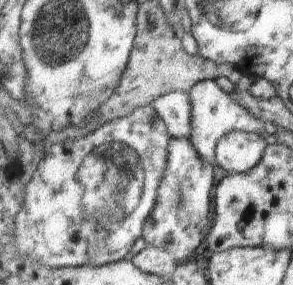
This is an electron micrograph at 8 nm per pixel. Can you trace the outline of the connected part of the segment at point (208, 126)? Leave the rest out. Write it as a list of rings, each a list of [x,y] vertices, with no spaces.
[[[204,80],[196,84],[192,92],[193,101],[193,132],[192,141],[198,151],[210,163],[217,161],[218,142],[231,131],[243,131],[248,133],[261,133],[266,131],[263,120],[239,106],[228,92],[225,92],[215,80]]]

